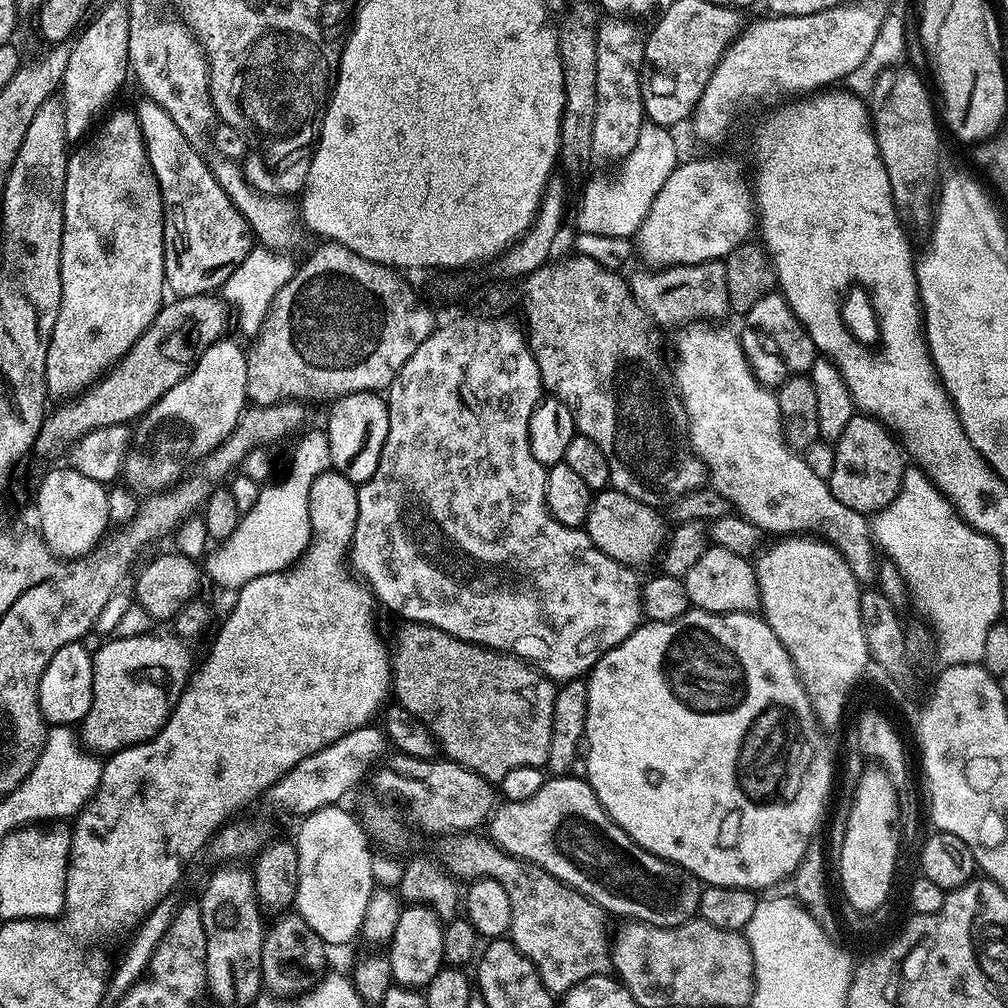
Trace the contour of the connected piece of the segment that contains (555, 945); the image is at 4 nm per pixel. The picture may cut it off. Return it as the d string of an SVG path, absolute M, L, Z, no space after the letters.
M484 834L445 835L439 863L461 881L493 880L506 890L512 915L510 939L535 966L544 985L554 994L563 994L592 976L609 975L613 971L612 945L603 910L578 889L539 868L539 863L511 856L487 835L480 835Z

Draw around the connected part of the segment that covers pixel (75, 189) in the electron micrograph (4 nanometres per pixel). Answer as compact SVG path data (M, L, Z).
M129 107L122 109L121 112L114 113L101 126L100 133L93 140L87 140L85 139L83 143L76 146L81 146L81 148L73 147L67 157L64 188L64 225L62 226L61 238L61 306L53 322L48 349L45 352L44 376L47 395L52 398L57 396L57 401L60 402L67 402L79 396L81 392L87 392L108 369L114 367L132 349L134 342L138 342L140 335L152 325L154 318L160 313L160 309L166 300L166 285L164 283L164 203L162 202L160 187L154 178L154 170L148 161L144 135L140 129L135 111Z

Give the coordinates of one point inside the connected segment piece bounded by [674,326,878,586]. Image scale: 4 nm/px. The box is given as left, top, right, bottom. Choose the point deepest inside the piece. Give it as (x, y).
(733, 423)

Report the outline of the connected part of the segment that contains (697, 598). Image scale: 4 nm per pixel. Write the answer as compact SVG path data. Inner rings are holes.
M709 546L682 578L689 605L701 612L750 612L760 608L760 587L753 561L731 550Z

